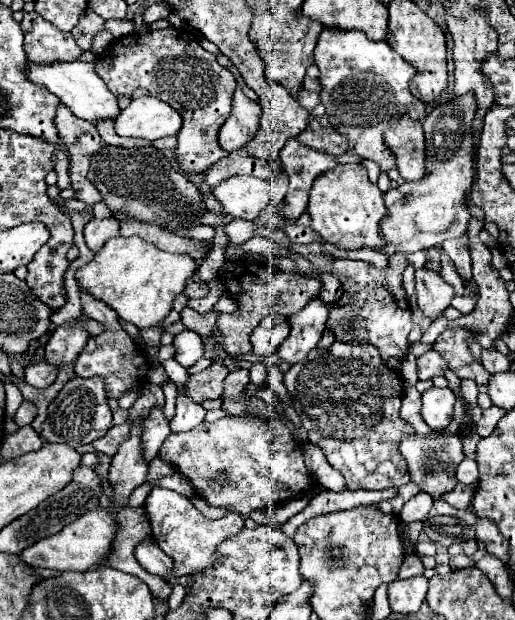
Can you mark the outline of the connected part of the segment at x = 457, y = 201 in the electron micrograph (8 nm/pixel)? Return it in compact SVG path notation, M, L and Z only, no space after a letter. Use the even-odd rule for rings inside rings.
M472 92L446 98L430 106L424 118L426 152L430 174L420 182L404 182L384 194L388 216L380 220L380 236L386 242L386 252L418 252L438 248L444 240L460 238L468 232L470 212L466 200L476 180L476 150L474 150L474 118L478 102Z

